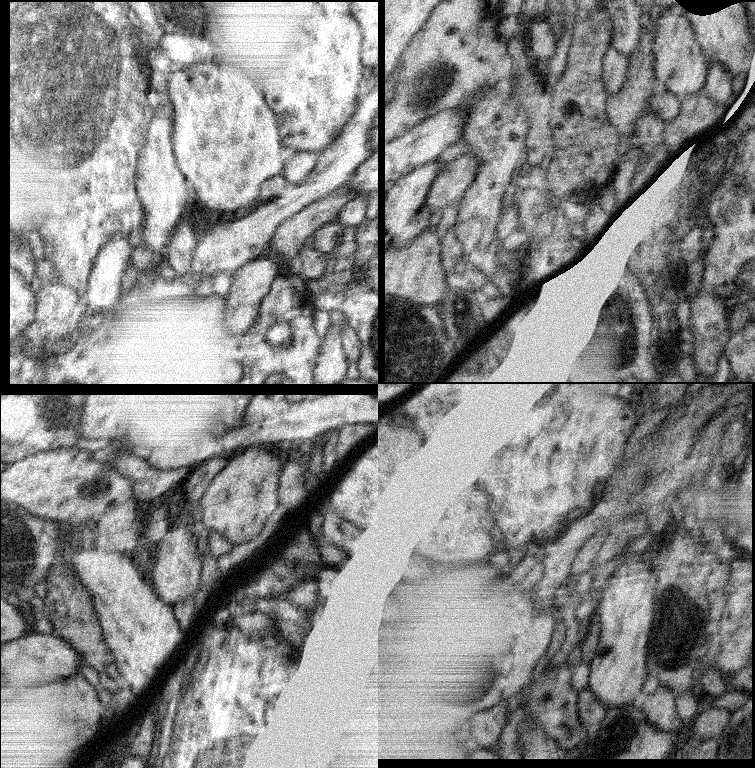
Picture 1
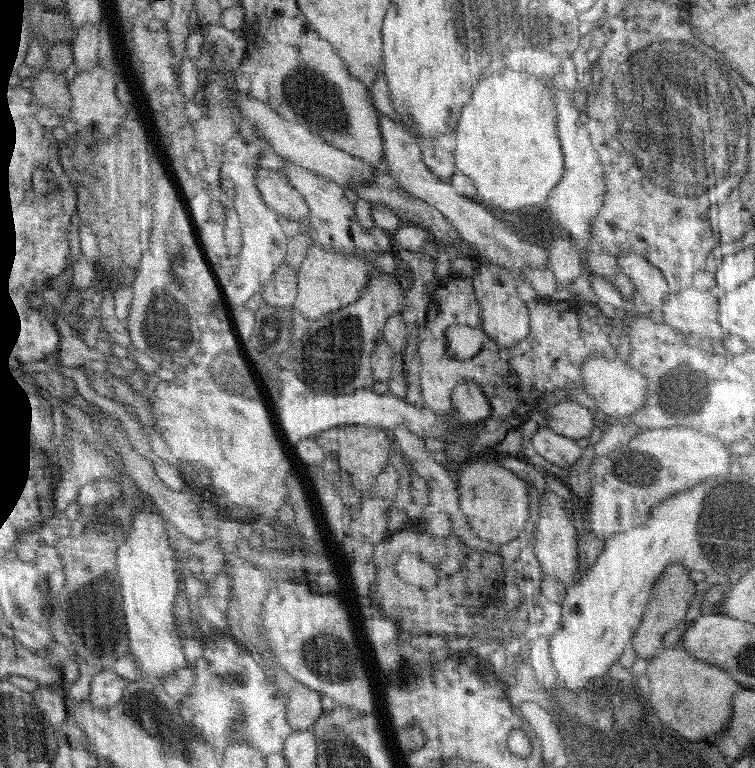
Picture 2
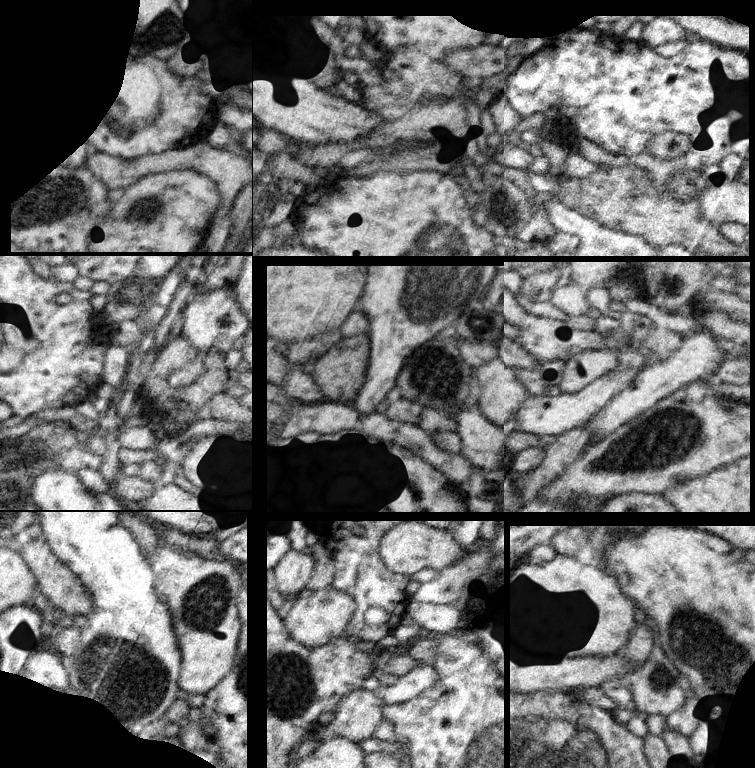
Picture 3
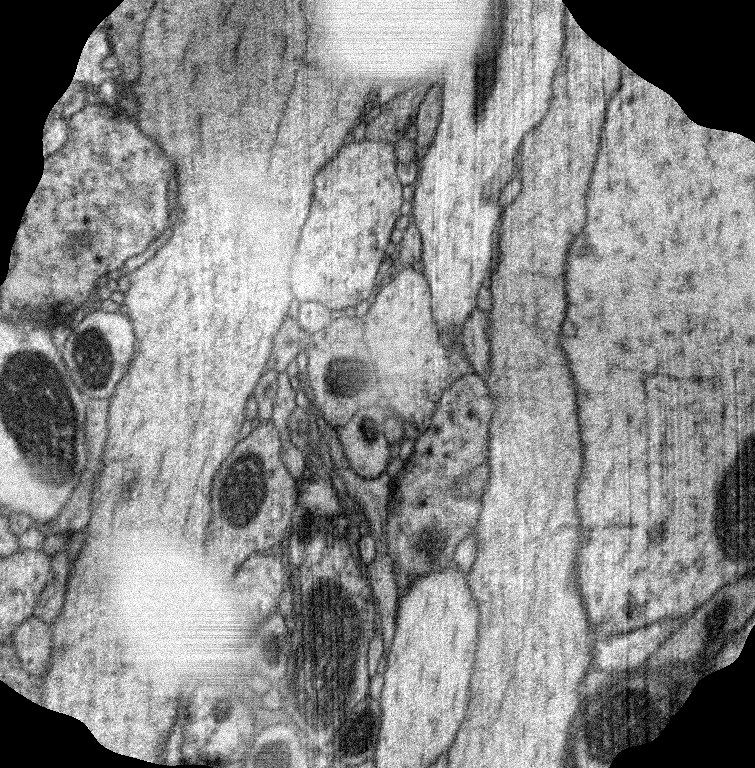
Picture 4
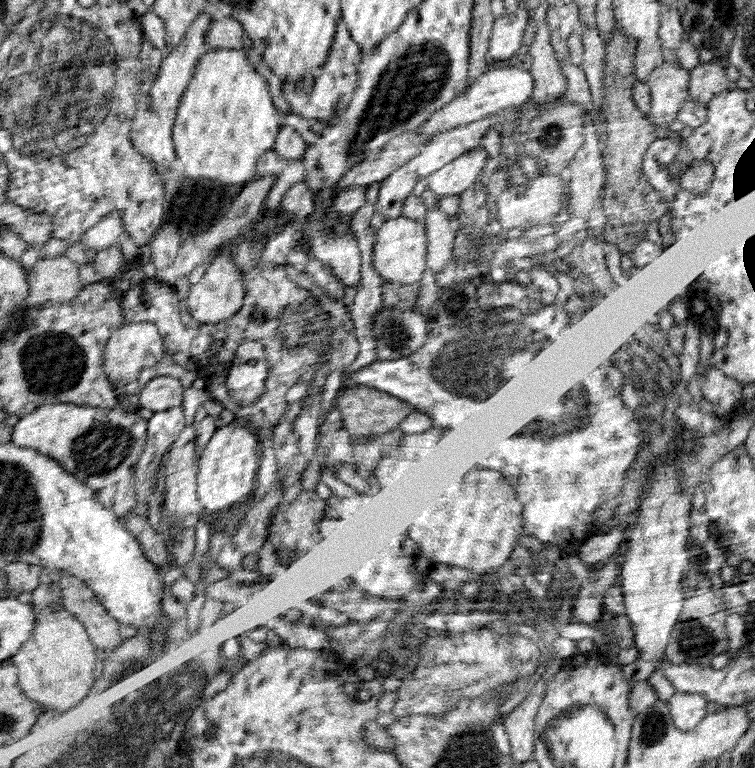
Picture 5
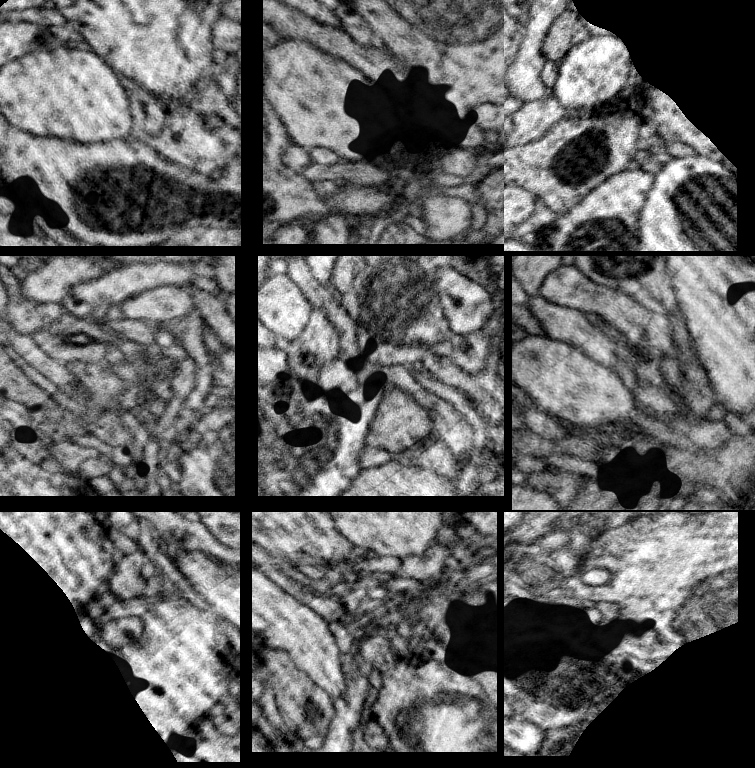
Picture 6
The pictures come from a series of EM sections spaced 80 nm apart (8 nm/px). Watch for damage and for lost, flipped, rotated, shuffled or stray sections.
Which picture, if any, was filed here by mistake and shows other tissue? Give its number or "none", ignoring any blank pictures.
4

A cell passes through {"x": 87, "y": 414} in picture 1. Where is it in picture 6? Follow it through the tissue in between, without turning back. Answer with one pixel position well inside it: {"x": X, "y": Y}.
{"x": 504, "y": 209}

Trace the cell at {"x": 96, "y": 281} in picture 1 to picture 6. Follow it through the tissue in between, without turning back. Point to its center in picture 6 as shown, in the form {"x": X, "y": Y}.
{"x": 489, "y": 116}

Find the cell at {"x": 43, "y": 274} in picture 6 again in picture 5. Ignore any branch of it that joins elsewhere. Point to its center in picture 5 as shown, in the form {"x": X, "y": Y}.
{"x": 504, "y": 85}

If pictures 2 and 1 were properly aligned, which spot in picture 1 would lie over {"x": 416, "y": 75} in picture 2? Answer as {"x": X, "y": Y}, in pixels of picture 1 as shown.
{"x": 322, "y": 80}

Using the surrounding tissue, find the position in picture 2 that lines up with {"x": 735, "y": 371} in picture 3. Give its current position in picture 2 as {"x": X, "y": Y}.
{"x": 221, "y": 54}

